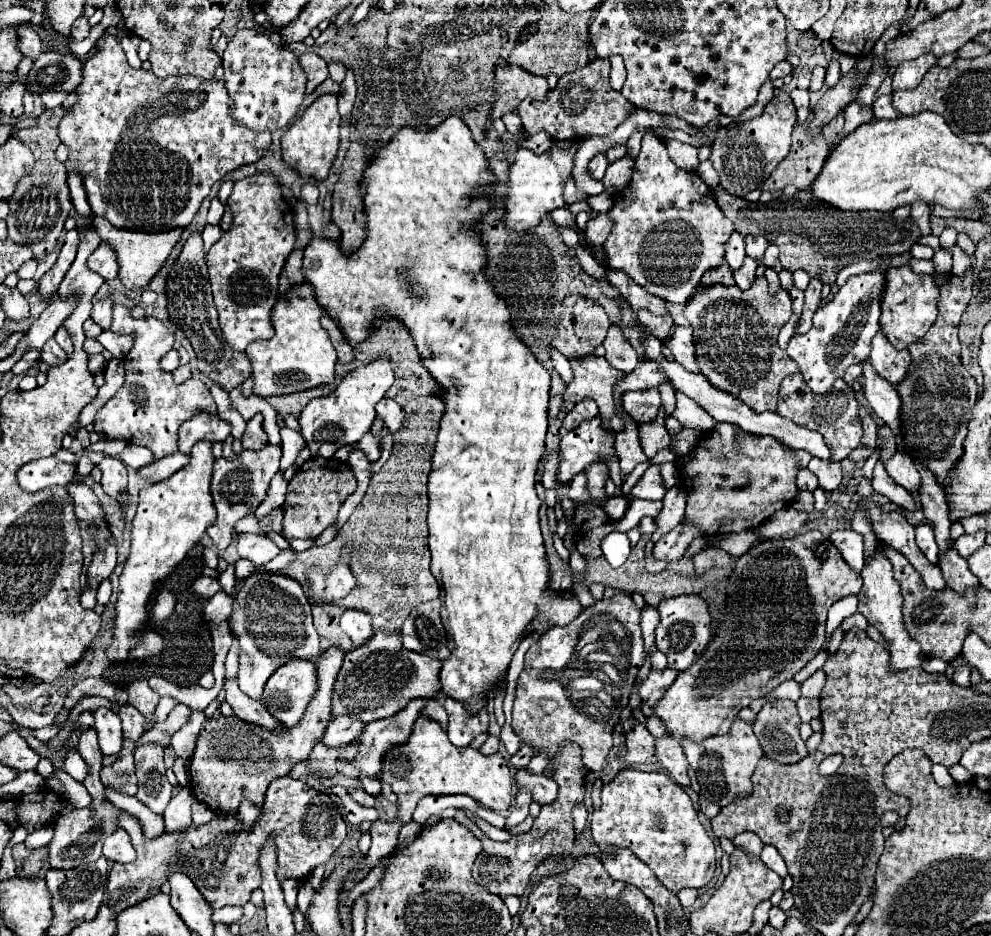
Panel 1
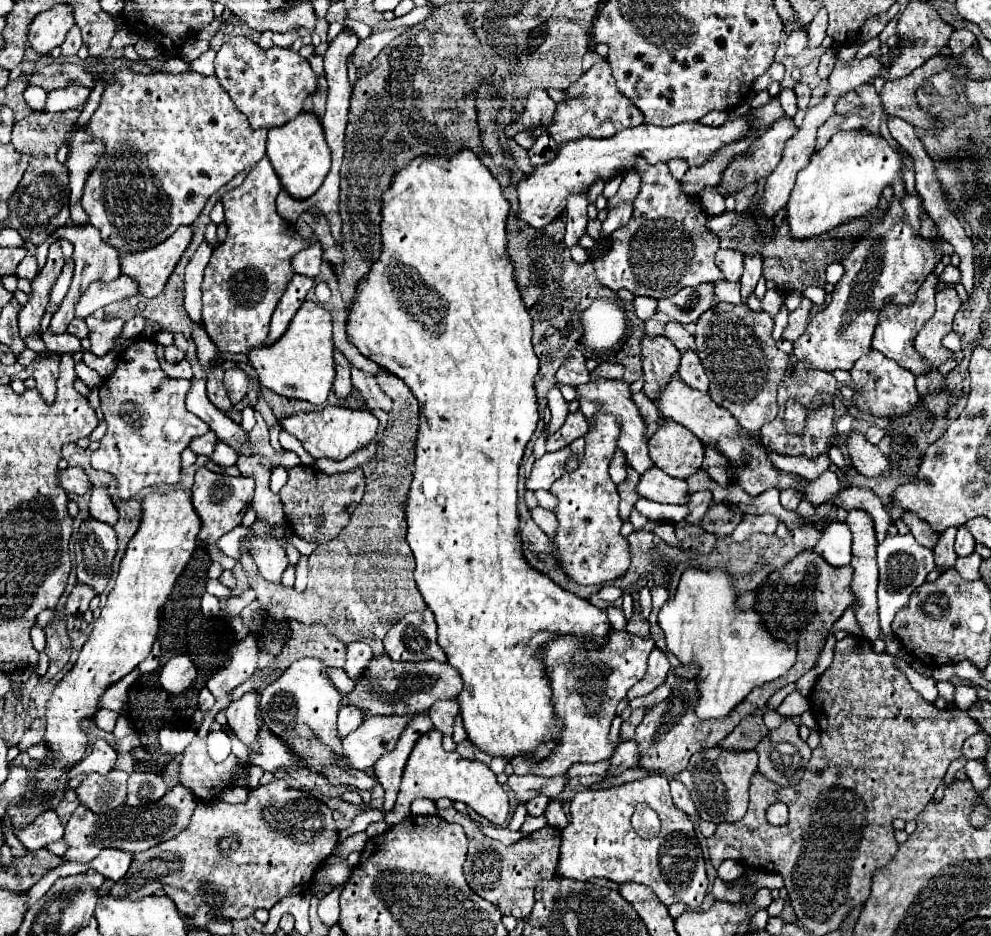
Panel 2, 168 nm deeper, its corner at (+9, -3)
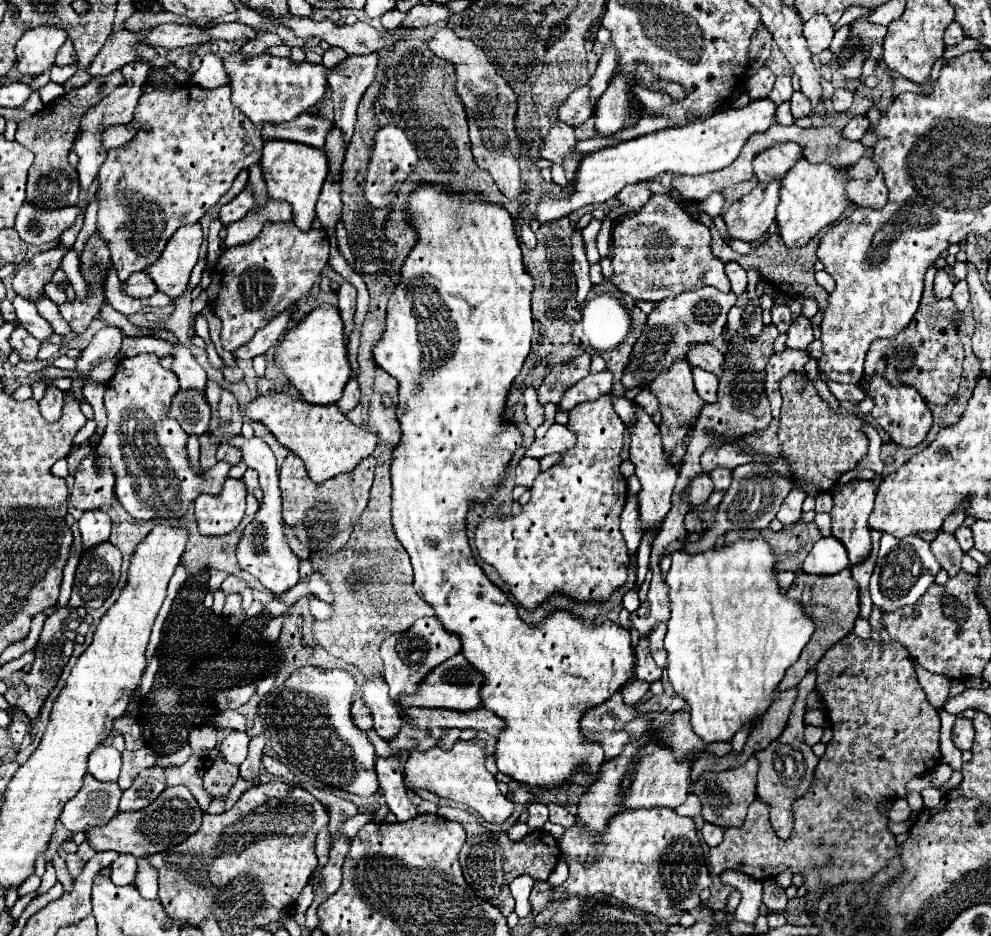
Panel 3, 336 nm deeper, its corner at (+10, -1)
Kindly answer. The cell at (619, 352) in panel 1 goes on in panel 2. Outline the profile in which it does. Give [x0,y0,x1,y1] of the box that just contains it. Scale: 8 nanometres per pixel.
[590,363,624,379]

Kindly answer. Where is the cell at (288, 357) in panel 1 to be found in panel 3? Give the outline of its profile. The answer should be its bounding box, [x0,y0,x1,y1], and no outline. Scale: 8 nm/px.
[275,303,353,405]

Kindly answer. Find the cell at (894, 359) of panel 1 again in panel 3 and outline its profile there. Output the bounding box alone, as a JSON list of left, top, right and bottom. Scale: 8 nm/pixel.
[869,375,931,447]

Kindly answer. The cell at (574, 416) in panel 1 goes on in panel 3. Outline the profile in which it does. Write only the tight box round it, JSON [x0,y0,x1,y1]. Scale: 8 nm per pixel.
[525,425,577,459]

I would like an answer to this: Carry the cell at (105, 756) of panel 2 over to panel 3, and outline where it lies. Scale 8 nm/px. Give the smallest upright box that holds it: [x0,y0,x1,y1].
[89,745,121,781]

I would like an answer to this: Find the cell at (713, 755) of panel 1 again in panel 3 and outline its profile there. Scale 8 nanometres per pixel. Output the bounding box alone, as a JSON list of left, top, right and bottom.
[693,757,757,829]

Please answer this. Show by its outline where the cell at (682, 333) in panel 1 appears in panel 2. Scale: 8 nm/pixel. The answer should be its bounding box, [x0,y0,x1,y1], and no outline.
[678,351,710,393]

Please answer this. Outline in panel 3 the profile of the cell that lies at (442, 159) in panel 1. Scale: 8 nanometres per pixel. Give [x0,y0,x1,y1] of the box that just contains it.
[373,185,635,789]

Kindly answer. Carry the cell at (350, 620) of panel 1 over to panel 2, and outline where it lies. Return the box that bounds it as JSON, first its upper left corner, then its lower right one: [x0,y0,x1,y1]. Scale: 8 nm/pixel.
[346,643,372,679]

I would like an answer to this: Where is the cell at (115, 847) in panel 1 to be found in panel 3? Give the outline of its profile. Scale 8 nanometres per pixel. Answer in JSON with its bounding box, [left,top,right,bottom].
[111,855,137,885]

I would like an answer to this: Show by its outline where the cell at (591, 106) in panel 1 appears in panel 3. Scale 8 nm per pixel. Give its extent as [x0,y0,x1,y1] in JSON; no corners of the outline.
[575,117,599,139]

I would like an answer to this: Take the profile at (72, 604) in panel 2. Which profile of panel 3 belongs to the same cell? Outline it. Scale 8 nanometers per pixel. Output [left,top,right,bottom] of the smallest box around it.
[5,607,73,719]

